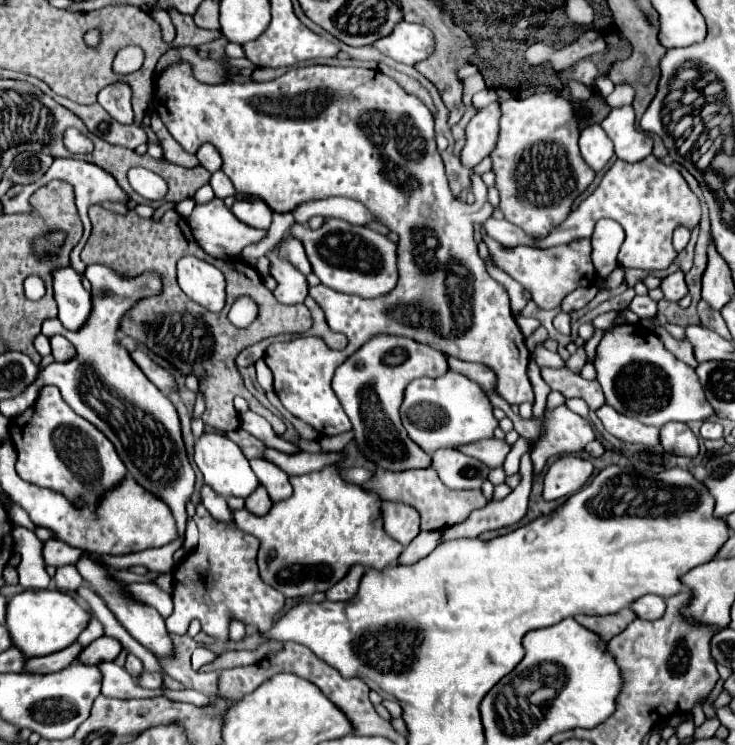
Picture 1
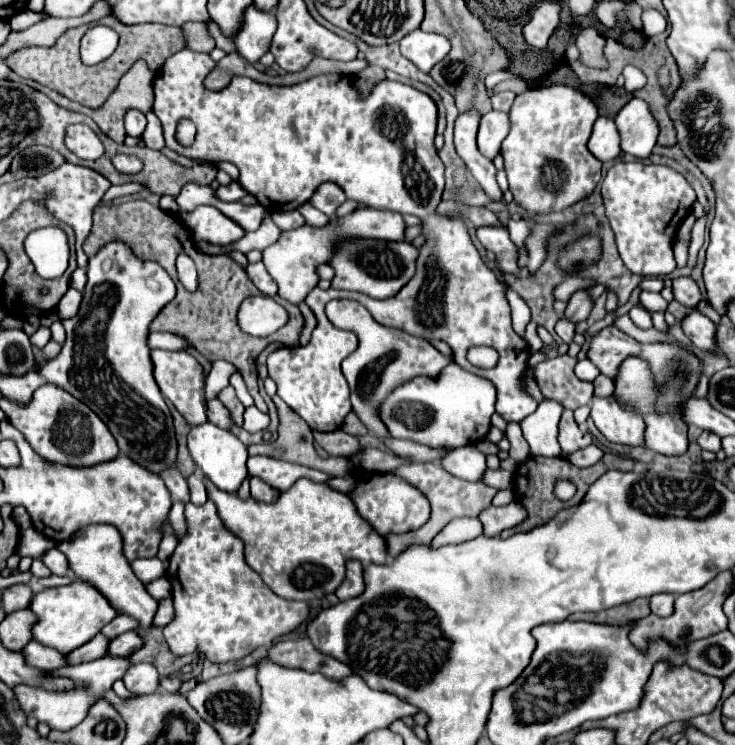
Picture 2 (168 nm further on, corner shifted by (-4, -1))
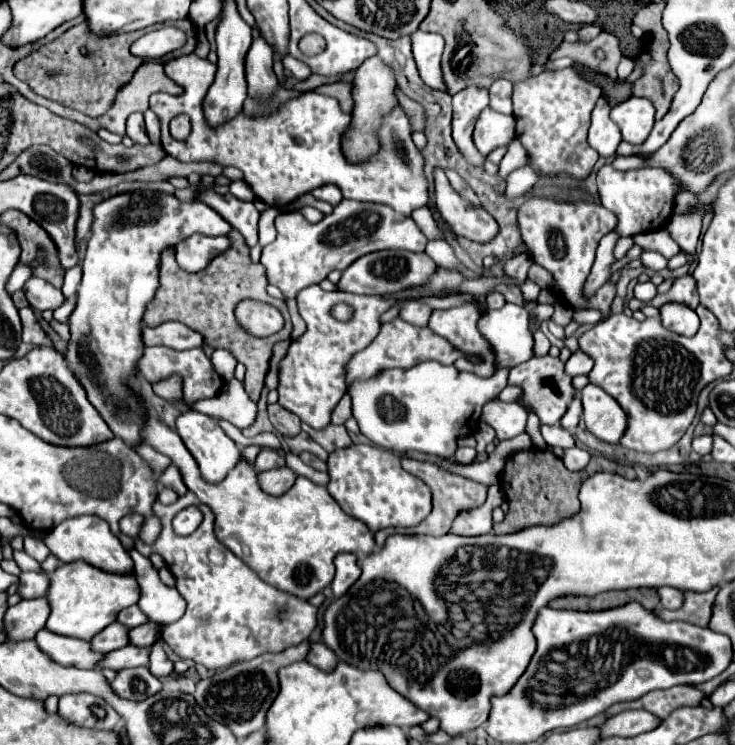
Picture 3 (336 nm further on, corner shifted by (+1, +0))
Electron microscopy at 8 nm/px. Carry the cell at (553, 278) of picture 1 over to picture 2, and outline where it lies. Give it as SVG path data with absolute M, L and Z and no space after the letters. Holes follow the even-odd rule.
M483 226L477 230L477 238L481 240L481 244L495 252L497 256L497 264L499 270L503 274L513 274L517 278L531 278L533 274L529 272L529 268L521 268L517 264L517 246L513 244L513 240L509 238L509 232L503 228L491 228L491 226Z

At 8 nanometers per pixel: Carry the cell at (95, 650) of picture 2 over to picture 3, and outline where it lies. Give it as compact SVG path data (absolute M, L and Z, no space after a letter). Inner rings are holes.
M112 623L110 627L106 627L106 629L102 629L98 635L94 635L94 639L92 639L90 643L92 643L92 647L94 647L96 651L106 651L106 653L110 653L110 651L122 649L122 647L126 647L126 645L130 643L128 631L130 631L130 629L128 629L126 625L122 625L122 623Z

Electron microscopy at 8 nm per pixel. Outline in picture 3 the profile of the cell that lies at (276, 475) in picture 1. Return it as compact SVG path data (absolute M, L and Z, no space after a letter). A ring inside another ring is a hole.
M266 447L258 453L258 457L256 457L256 461L254 461L254 467L256 467L258 471L270 471L270 469L280 467L280 465L286 465L286 463L284 463L284 457L282 457L278 451L266 449Z

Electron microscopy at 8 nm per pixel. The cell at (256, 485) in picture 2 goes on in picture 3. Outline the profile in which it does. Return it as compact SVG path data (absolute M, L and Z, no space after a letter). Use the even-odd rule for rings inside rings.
M278 467L274 471L264 471L264 473L258 473L258 481L260 481L260 487L270 493L270 495L284 495L296 481L296 473L290 469L290 467Z

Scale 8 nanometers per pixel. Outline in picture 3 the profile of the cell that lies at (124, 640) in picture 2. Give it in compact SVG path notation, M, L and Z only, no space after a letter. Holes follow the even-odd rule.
M144 623L142 627L134 627L130 631L130 643L136 647L150 647L162 635L162 627L156 623Z

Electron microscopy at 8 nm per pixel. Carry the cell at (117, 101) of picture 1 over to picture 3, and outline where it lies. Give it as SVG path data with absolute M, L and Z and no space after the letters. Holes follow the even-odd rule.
M134 113L128 117L128 129L126 129L126 135L134 141L134 143L140 143L140 145L148 145L150 139L144 131L144 117L140 113Z

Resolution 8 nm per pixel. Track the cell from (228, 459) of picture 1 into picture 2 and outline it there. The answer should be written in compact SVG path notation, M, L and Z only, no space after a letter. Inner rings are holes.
M205 422L201 426L191 428L189 436L189 454L193 458L193 462L203 470L203 474L219 488L225 492L237 492L243 484L243 480L247 478L247 448L245 444L233 436L229 430L223 430L211 422Z

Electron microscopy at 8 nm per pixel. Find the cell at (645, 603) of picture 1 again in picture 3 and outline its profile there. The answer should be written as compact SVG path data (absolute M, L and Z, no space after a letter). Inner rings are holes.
M662 587L660 603L664 609L680 609L684 605L684 591L674 589L674 587Z

